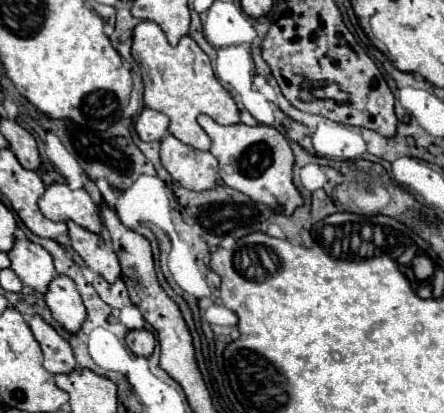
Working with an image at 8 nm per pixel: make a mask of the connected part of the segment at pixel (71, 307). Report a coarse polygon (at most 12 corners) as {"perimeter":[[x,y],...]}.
{"perimeter":[[55,277],[45,293],[53,319],[69,333],[87,313],[75,283]]}

